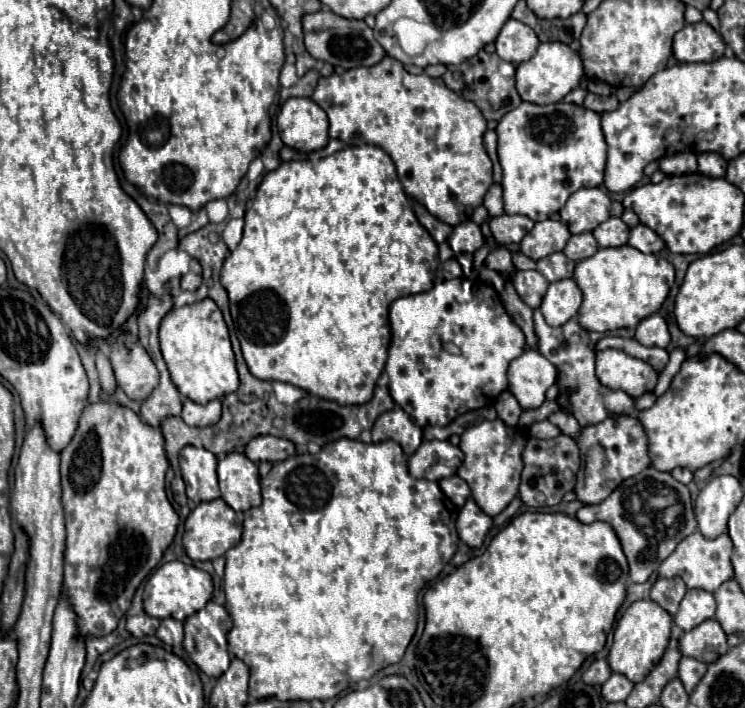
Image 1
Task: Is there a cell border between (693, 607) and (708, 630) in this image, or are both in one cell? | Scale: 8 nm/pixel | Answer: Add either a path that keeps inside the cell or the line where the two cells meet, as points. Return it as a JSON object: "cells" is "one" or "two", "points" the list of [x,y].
{"cells":"two","points":[[681,632],[691,631],[691,629],[694,629],[695,627],[697,627],[697,625],[700,625],[701,623],[703,623],[703,621],[715,618]]}

